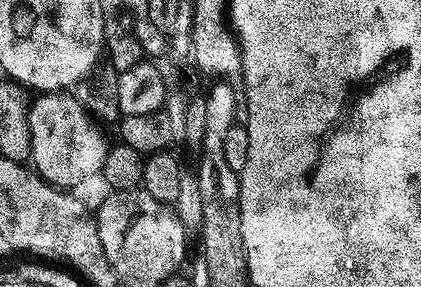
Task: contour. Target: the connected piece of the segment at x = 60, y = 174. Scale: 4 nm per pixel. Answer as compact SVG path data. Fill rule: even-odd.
M42 93L31 102L30 116L26 124L30 130L30 159L33 170L37 171L40 178L46 180L52 187L59 189L70 189L73 183L82 183L101 172L104 165L104 157L108 140L102 136L102 131L97 122L92 118L91 112L87 110L84 103L73 99L70 93Z

